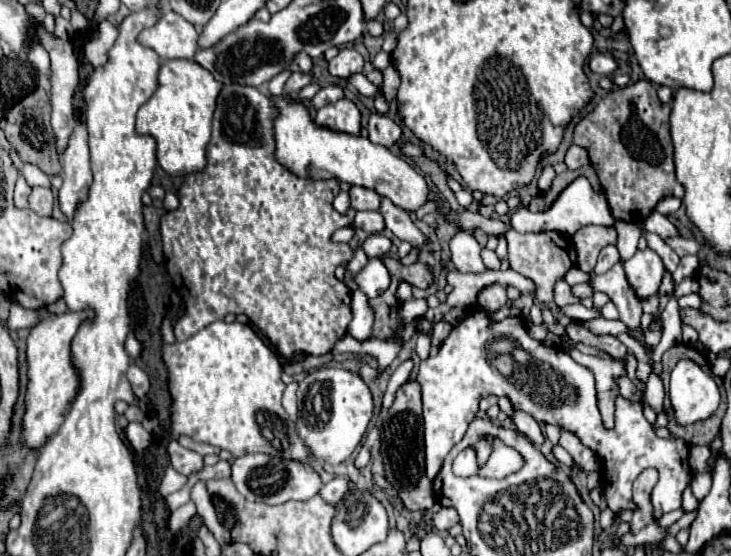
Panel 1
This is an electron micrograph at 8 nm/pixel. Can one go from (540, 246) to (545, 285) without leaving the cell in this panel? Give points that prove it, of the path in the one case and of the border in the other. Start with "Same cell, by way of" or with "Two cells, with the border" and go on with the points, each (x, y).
Same cell, by way of (546, 265)

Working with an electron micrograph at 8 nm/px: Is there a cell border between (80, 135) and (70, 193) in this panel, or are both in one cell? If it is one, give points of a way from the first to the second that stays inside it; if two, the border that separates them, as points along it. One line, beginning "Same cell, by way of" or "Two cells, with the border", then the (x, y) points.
Same cell, by way of (69, 177)

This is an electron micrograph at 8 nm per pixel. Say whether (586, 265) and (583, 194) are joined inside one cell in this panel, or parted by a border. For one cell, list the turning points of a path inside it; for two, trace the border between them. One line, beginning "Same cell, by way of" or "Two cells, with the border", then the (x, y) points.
Two cells, with the border (573, 236), (581, 228), (584, 228), (588, 225), (599, 225), (606, 227), (614, 226)

